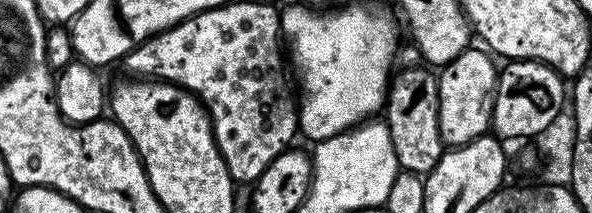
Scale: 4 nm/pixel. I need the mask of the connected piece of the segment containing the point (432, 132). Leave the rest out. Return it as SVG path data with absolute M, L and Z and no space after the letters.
M420 67L405 68L398 76L396 73L391 95L383 112L383 120L389 126L391 146L395 146L398 169L424 177L431 170L435 170L439 158L447 151L447 145L439 134L438 77L434 73L432 76L428 67Z

